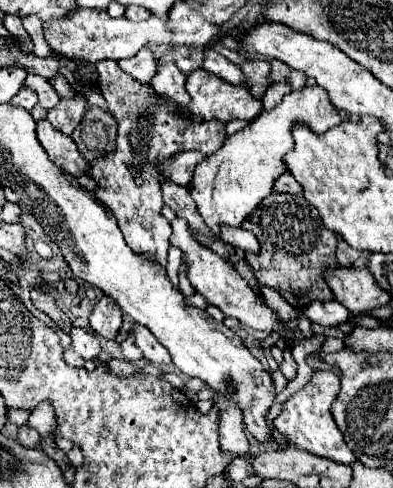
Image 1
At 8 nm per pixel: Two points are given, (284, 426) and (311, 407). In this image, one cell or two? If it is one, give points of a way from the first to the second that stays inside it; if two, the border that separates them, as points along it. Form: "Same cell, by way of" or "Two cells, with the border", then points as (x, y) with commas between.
Same cell, by way of (297, 422)

